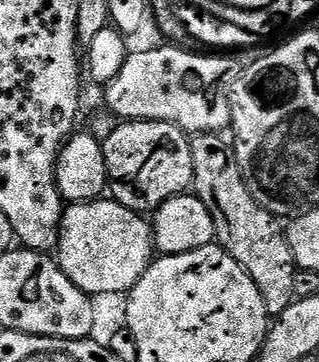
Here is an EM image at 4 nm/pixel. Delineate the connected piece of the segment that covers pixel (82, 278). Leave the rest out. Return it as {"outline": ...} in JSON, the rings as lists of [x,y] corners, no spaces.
{"outline":[[[112,198],[69,204],[61,220],[61,240],[55,249],[61,269],[90,298],[128,293],[155,259],[150,221]]]}

